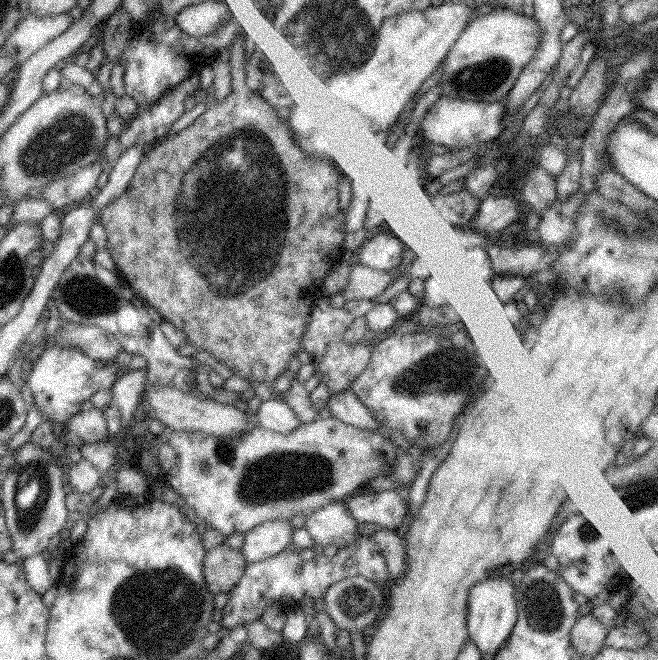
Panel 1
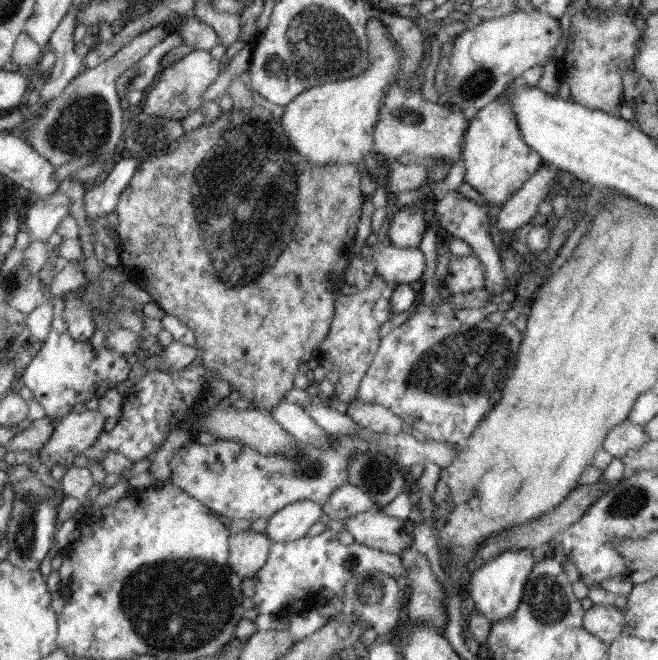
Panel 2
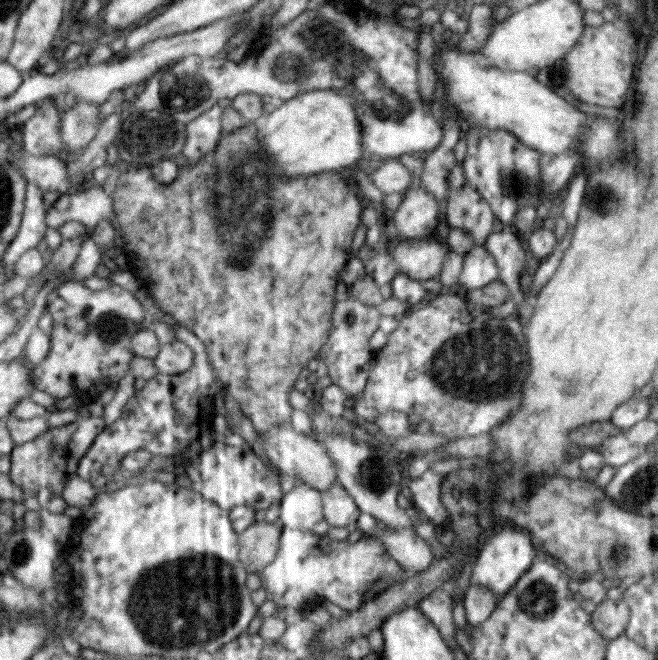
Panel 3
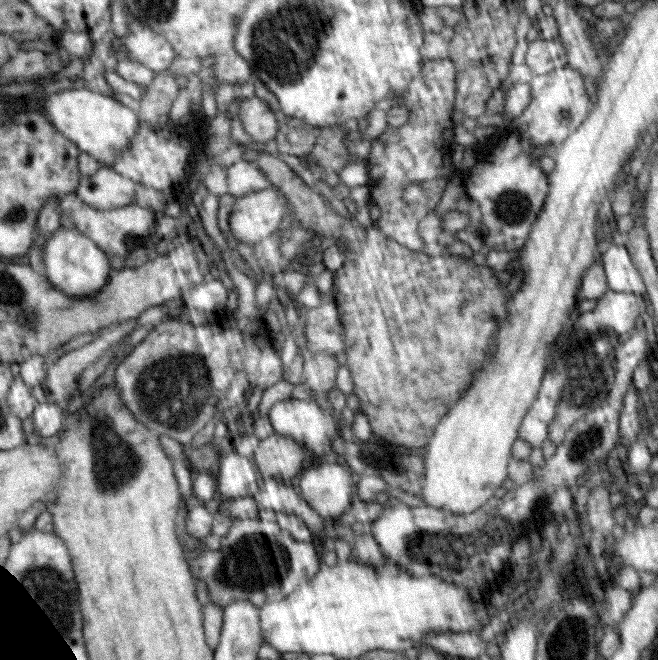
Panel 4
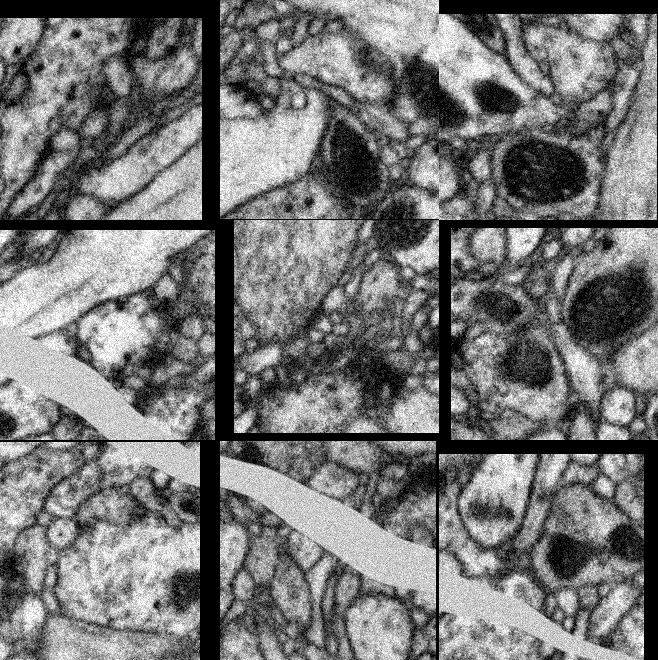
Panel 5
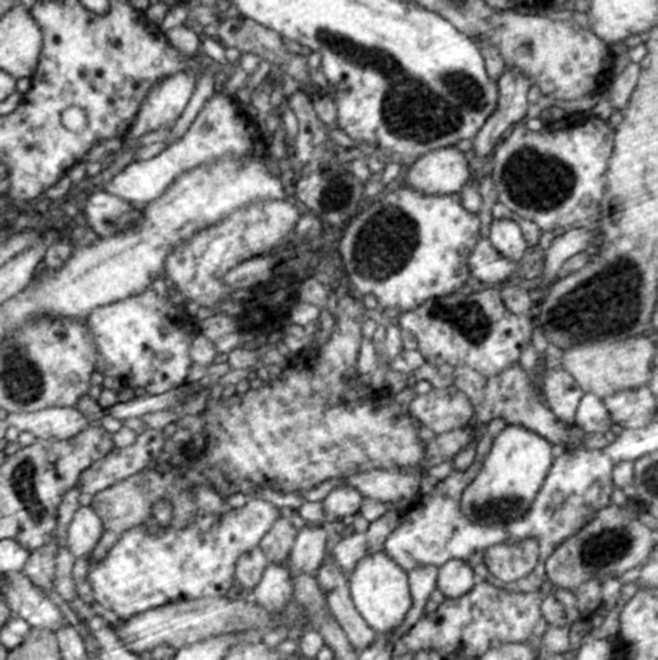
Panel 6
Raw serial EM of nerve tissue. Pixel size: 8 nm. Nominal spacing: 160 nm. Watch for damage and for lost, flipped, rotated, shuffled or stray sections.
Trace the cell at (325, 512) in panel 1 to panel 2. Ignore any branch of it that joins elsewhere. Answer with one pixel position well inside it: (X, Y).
(375, 529)

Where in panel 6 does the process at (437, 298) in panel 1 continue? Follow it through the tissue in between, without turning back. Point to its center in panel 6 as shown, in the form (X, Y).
(506, 235)

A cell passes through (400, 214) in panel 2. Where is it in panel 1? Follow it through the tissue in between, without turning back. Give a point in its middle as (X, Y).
(382, 251)

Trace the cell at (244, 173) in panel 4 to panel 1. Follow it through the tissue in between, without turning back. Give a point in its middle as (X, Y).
(267, 540)

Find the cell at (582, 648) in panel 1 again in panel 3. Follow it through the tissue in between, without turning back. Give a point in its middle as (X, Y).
(611, 619)

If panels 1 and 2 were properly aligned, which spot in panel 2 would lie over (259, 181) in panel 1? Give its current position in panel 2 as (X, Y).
(277, 168)

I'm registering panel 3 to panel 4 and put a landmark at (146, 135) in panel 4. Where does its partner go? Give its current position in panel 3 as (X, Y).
(368, 595)

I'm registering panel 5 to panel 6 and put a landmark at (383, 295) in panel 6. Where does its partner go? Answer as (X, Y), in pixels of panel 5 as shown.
(406, 269)

